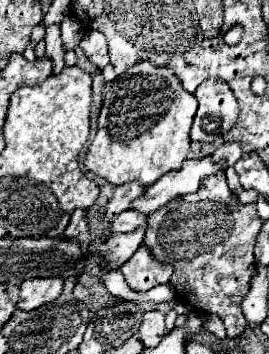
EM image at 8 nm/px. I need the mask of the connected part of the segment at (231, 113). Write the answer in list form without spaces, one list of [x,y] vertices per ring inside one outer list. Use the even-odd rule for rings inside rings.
[[[206,79],[196,91],[198,113],[192,125],[192,141],[212,143],[222,137],[238,119],[238,103],[222,79]]]

